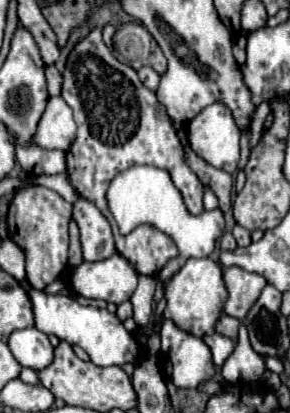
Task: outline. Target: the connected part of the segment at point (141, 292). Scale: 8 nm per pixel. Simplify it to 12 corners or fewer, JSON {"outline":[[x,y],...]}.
{"outline":[[141,275],[131,297],[133,319],[147,327],[155,295],[155,279]]}

